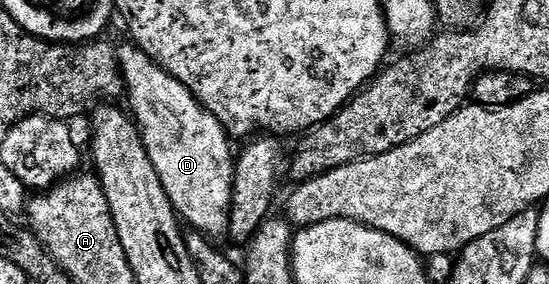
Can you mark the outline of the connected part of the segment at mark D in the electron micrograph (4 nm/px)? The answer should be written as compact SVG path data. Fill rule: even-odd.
M127 45L116 51L116 62L120 74L124 77L126 100L132 106L131 118L140 129L146 149L150 153L150 161L154 161L154 169L158 169L158 177L166 189L177 216L189 228L201 235L215 237L228 231L228 213L232 209L232 176L234 174L234 151L228 148L230 136L224 126L212 116L206 108L195 99L169 71L164 71L140 47Z

